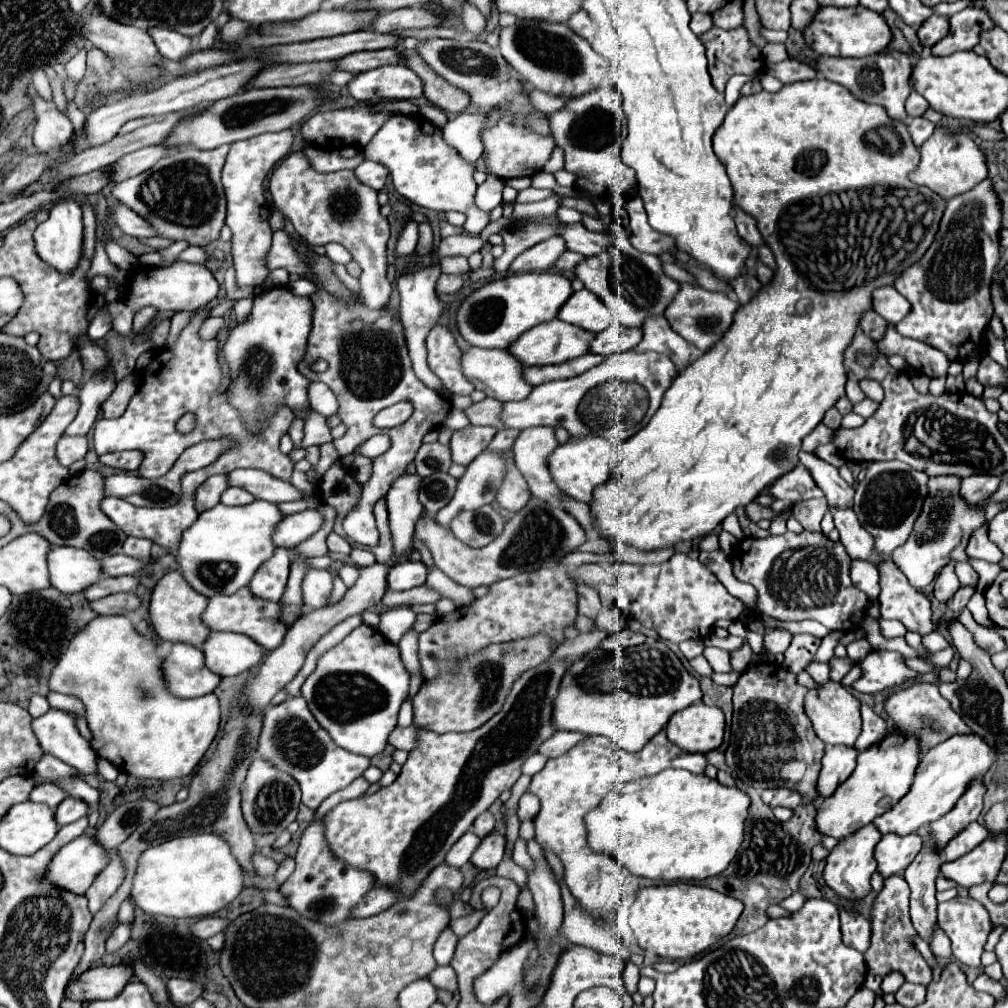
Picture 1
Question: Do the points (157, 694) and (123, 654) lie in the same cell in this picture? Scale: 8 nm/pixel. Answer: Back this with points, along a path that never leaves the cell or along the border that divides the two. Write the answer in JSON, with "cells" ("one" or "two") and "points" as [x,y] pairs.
{"cells":"one","points":[[143,673]]}

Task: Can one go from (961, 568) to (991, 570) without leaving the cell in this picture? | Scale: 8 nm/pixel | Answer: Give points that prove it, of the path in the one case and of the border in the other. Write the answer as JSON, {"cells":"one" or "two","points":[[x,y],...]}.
{"cells":"two","points":[[968,562],[979,575],[978,585],[976,588]]}

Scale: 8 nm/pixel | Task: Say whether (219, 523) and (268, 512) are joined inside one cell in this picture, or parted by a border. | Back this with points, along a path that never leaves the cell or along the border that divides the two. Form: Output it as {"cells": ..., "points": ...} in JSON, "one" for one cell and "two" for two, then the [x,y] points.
{"cells":"one","points":[[243,519]]}

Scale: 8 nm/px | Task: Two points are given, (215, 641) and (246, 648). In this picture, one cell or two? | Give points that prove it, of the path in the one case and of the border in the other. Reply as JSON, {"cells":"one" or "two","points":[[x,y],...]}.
{"cells":"one","points":[[231,645]]}

